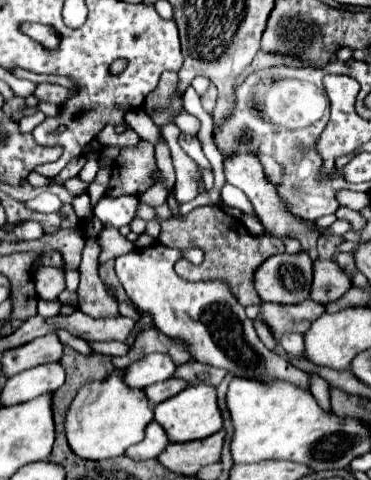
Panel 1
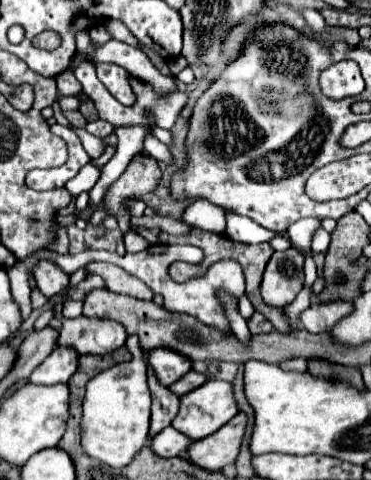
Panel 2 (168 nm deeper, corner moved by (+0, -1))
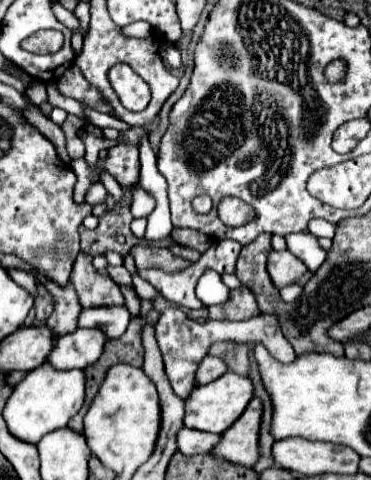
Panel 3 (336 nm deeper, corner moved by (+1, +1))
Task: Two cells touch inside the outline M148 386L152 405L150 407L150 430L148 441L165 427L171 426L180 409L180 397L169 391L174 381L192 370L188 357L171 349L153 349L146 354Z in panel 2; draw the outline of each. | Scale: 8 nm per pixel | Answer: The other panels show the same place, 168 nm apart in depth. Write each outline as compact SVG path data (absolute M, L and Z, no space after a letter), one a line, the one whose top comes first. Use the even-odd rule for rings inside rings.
M167 348L153 349L146 354L146 359L148 368L153 370L157 381L164 387L171 386L192 370L192 362L188 357Z
M148 368L148 386L152 405L150 407L150 430L148 441L165 427L171 426L173 418L180 409L180 397L169 391L168 387L160 385L156 375Z

